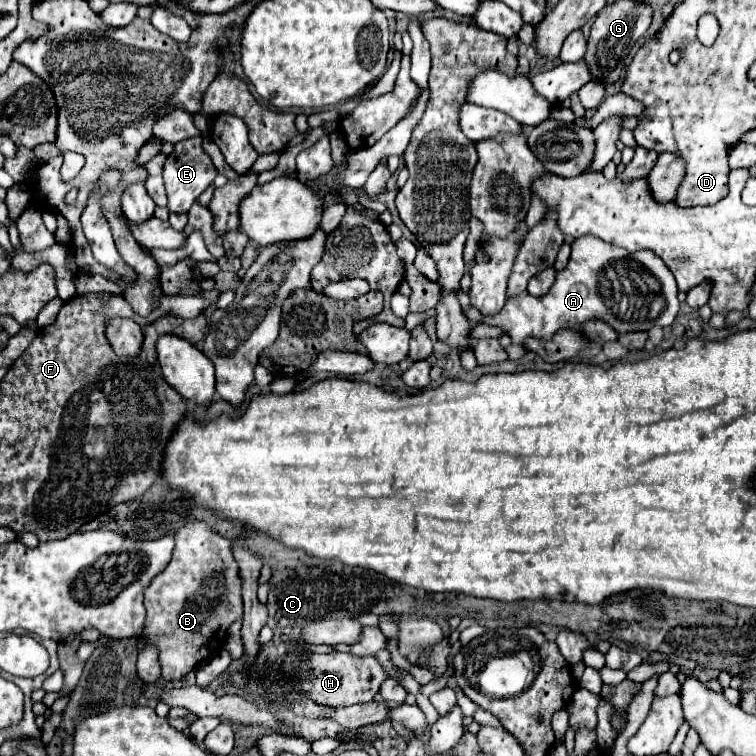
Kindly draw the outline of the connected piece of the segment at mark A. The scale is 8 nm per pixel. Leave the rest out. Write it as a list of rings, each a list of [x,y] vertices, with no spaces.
[[[584,235],[574,239],[572,243],[572,257],[566,265],[566,269],[556,273],[556,281],[552,289],[544,297],[532,297],[528,293],[522,293],[518,297],[512,297],[506,301],[504,309],[494,317],[482,317],[482,323],[486,325],[498,325],[504,327],[512,343],[522,343],[526,337],[552,337],[558,329],[572,329],[588,319],[600,319],[606,321],[610,327],[614,327],[618,333],[630,333],[630,331],[650,331],[652,327],[668,327],[678,315],[678,297],[676,297],[676,281],[664,261],[656,257],[652,251],[636,251],[630,255],[626,249],[604,243],[602,239],[594,235]]]

